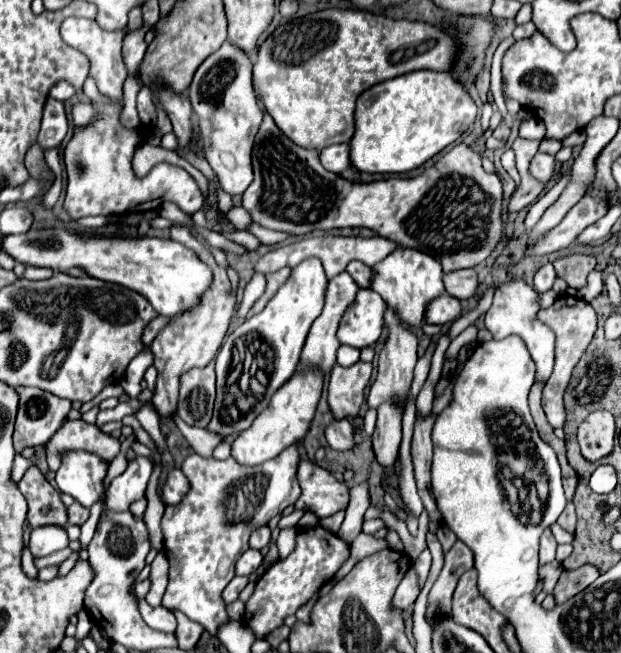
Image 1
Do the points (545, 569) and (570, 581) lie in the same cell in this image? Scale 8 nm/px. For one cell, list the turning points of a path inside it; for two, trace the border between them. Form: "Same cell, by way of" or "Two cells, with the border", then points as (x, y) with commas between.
Two cells, with the border (553, 595), (554, 588), (556, 587), (557, 581), (559, 580), (560, 574), (562, 574), (563, 572)

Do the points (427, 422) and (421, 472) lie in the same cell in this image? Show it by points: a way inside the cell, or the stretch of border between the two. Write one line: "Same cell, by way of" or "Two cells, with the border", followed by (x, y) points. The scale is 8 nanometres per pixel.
Same cell, by way of (425, 447)

